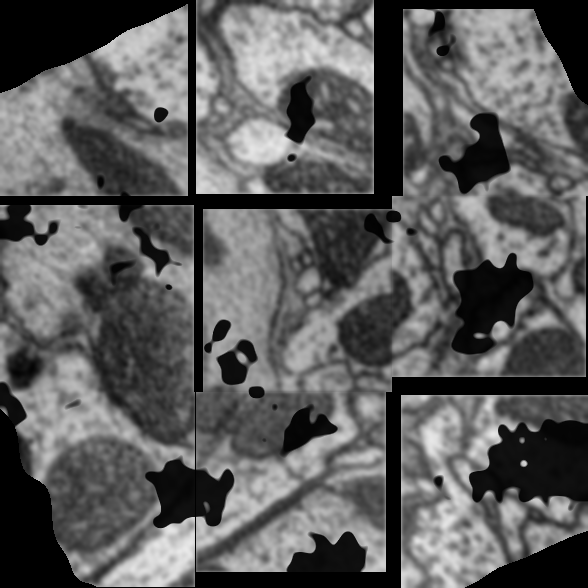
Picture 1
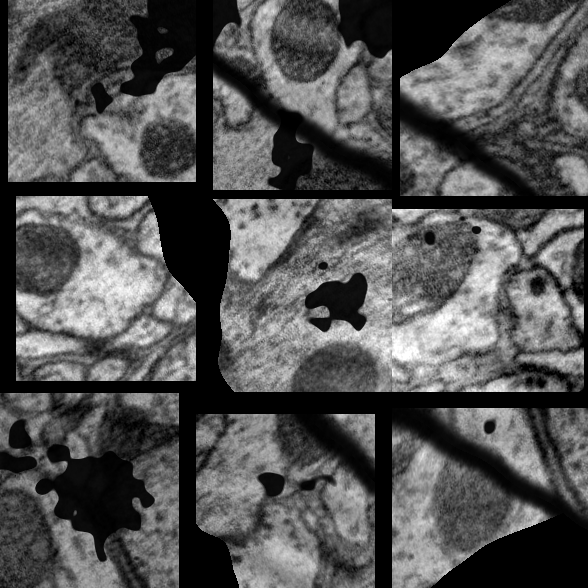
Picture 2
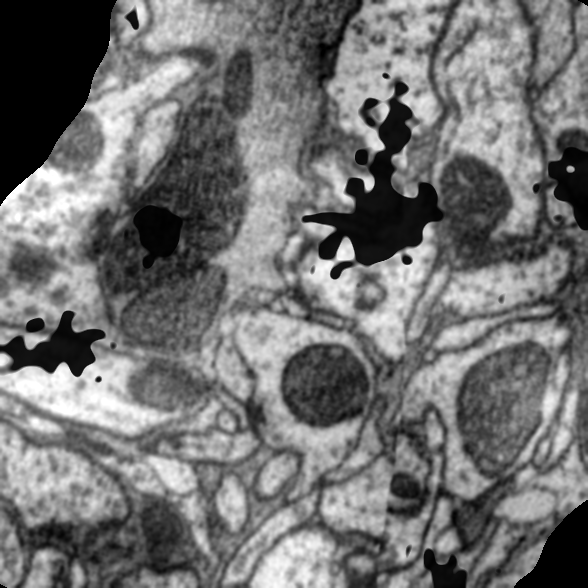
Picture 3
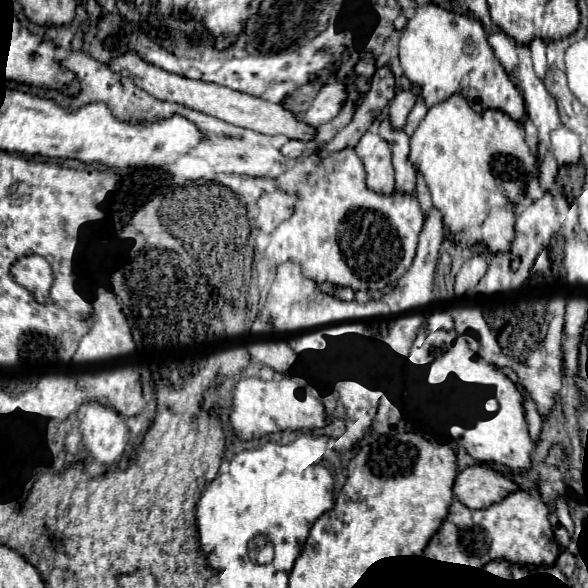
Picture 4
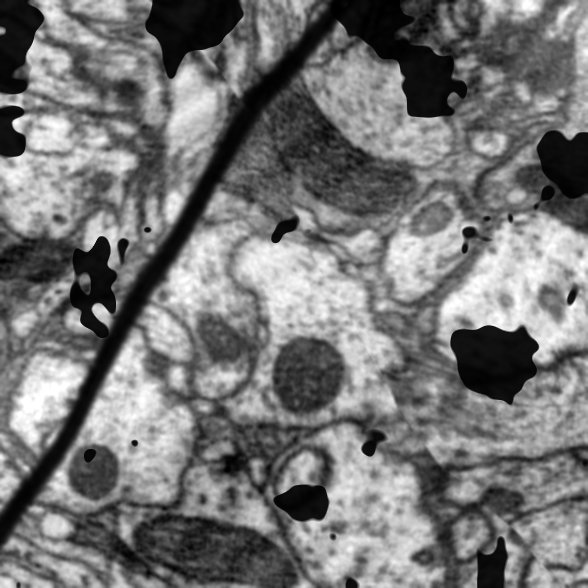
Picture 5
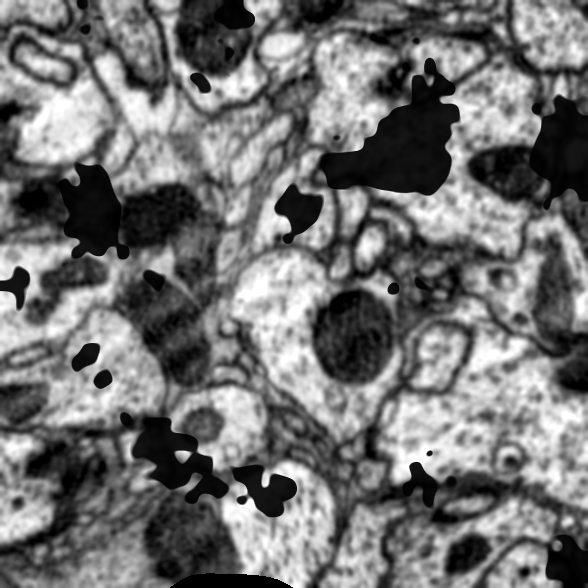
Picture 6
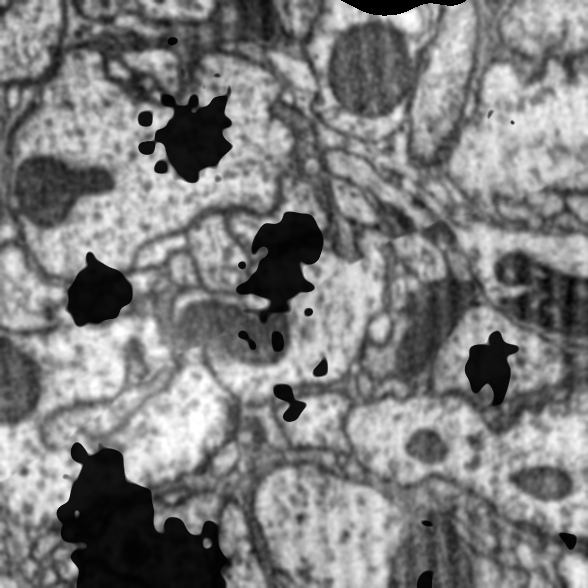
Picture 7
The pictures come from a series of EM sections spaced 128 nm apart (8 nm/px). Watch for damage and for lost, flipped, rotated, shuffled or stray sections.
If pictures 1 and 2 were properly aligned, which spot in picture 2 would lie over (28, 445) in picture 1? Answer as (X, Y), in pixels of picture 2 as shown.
(425, 572)

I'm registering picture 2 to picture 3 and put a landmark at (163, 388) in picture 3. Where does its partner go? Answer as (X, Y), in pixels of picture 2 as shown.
(21, 537)

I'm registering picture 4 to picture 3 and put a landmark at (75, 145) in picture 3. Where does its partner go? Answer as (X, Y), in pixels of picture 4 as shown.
(45, 348)

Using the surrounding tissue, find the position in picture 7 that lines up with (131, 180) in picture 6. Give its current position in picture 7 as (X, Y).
(453, 189)

